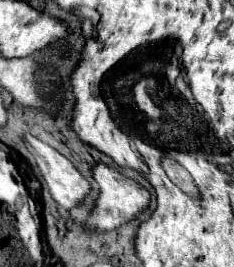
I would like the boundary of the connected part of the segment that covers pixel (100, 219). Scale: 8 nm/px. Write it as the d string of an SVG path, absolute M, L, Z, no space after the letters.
M97 163L95 169L93 169L93 179L99 183L101 187L101 195L99 195L99 201L97 201L97 207L93 209L89 221L87 221L87 227L89 229L101 229L101 231L111 231L111 229L117 229L121 227L123 223L129 223L133 219L137 219L137 215L149 207L149 191L137 183L135 179L129 179L125 175L121 175L117 169L105 165L105 163Z

